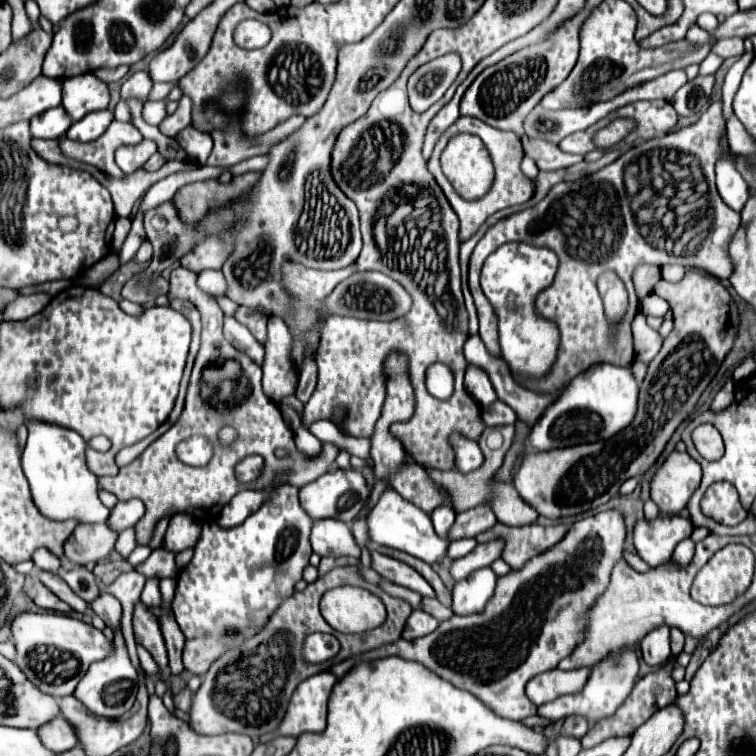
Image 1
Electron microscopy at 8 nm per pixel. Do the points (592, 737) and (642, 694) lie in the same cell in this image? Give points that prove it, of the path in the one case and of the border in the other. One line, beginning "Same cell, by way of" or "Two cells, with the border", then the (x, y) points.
Same cell, by way of (623, 722)

